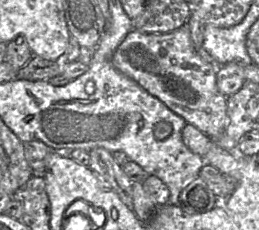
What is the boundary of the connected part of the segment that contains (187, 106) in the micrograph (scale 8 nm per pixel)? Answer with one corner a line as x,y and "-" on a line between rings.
187,23
165,34
142,33
133,28
114,52
112,64
210,139
216,140
224,132
228,97
218,90
217,67
198,53

